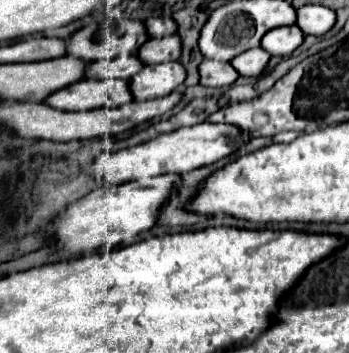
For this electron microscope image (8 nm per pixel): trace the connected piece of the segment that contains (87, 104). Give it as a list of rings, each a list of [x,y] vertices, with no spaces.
[[[85,78],[73,86],[67,86],[65,90],[57,90],[45,100],[49,106],[57,106],[59,110],[95,110],[129,104],[133,102],[133,94],[127,80]]]

